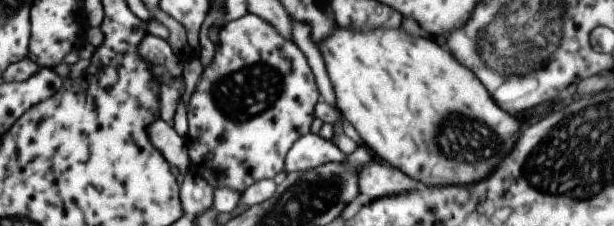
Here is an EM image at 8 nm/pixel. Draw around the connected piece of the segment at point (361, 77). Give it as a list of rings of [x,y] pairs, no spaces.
[[[334,28],[330,32],[330,36],[320,40],[317,49],[324,62],[330,84],[332,84],[332,90],[334,90],[336,108],[340,110],[342,117],[350,122],[352,128],[356,130],[361,138],[362,144],[370,150],[373,157],[382,158],[390,166],[402,170],[412,180],[418,180],[418,182],[422,182],[426,186],[476,182],[476,180],[484,178],[498,164],[498,158],[502,158],[502,154],[506,154],[506,150],[514,144],[514,138],[518,138],[518,122],[512,116],[508,116],[506,112],[498,110],[498,106],[494,106],[492,100],[488,100],[486,90],[482,90],[480,82],[464,66],[456,64],[456,60],[452,56],[448,56],[442,48],[438,48],[434,42],[430,42],[426,38],[414,38],[414,36],[406,34],[406,32],[402,32],[400,28],[396,30],[376,28],[376,30],[368,30],[368,32],[352,32],[352,30]]]

